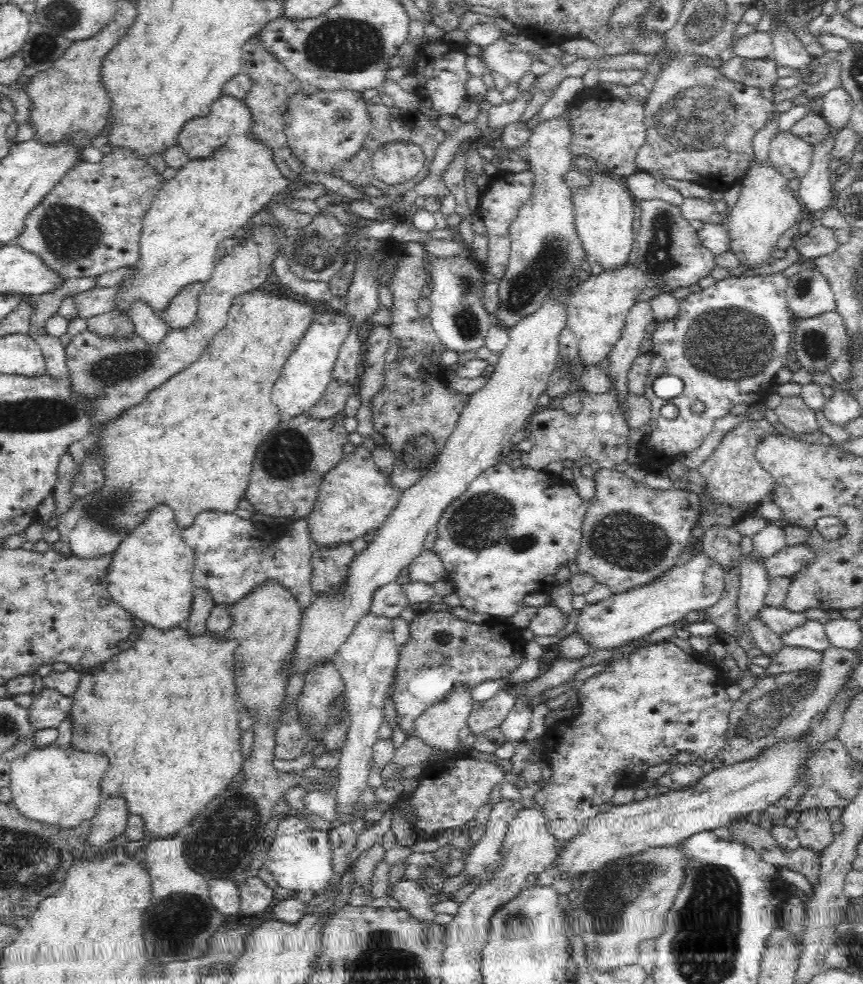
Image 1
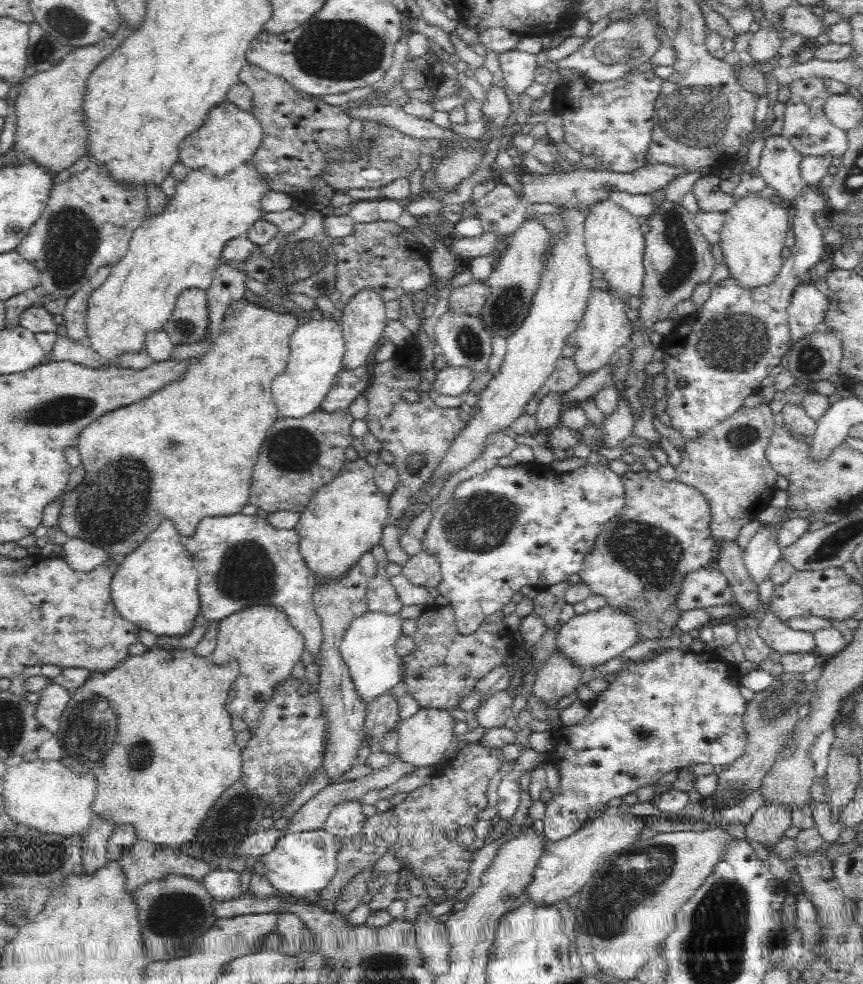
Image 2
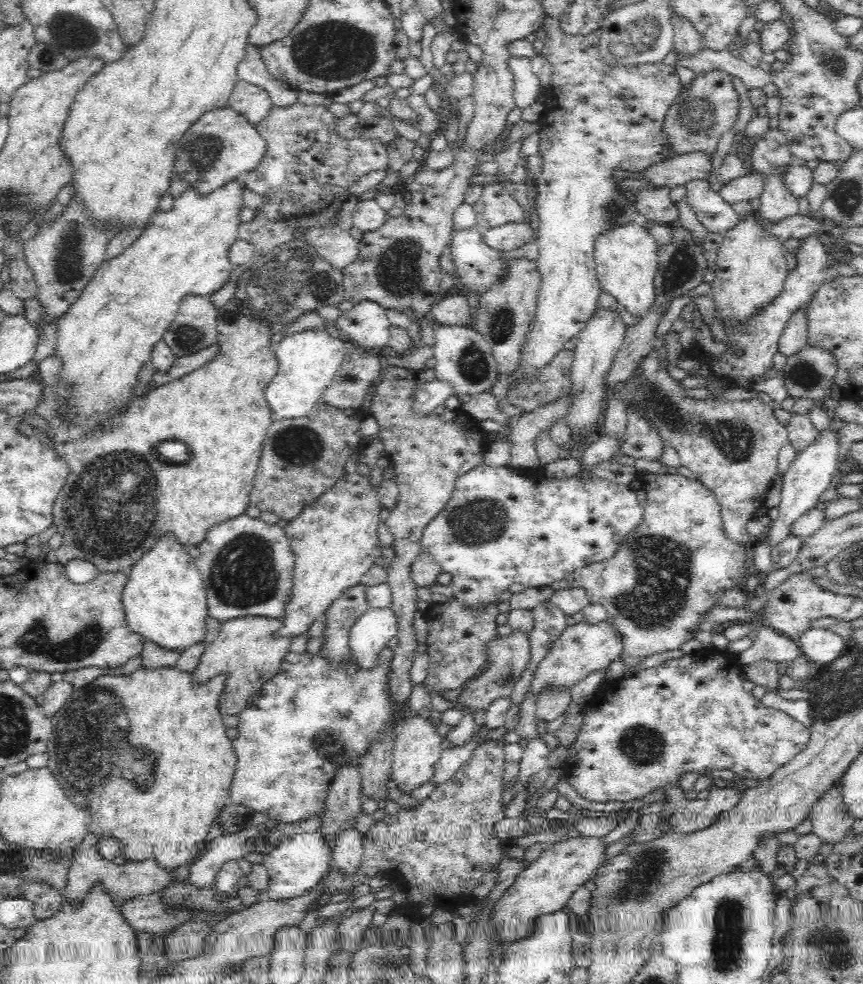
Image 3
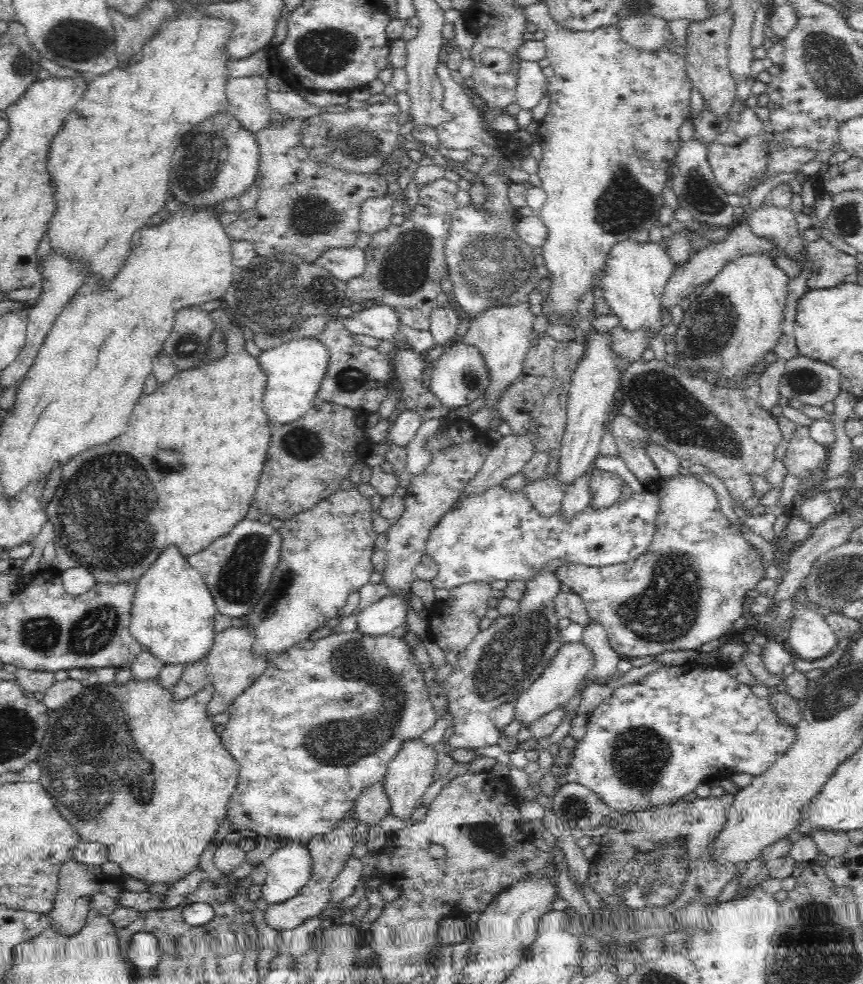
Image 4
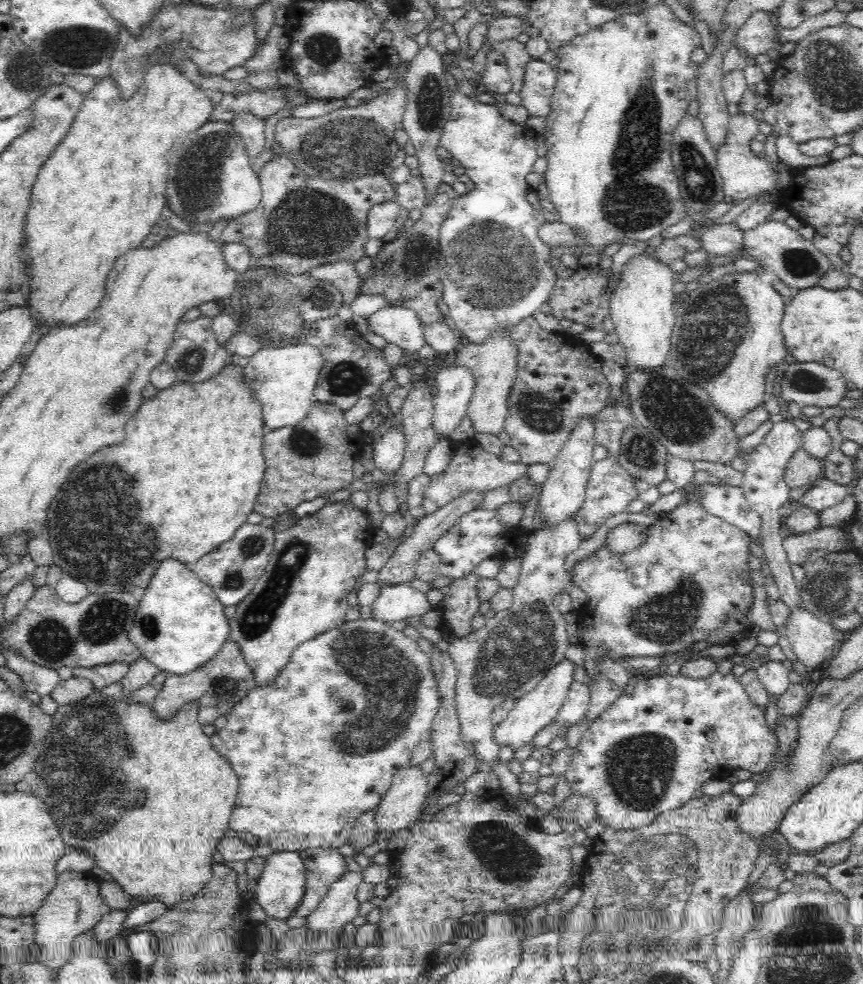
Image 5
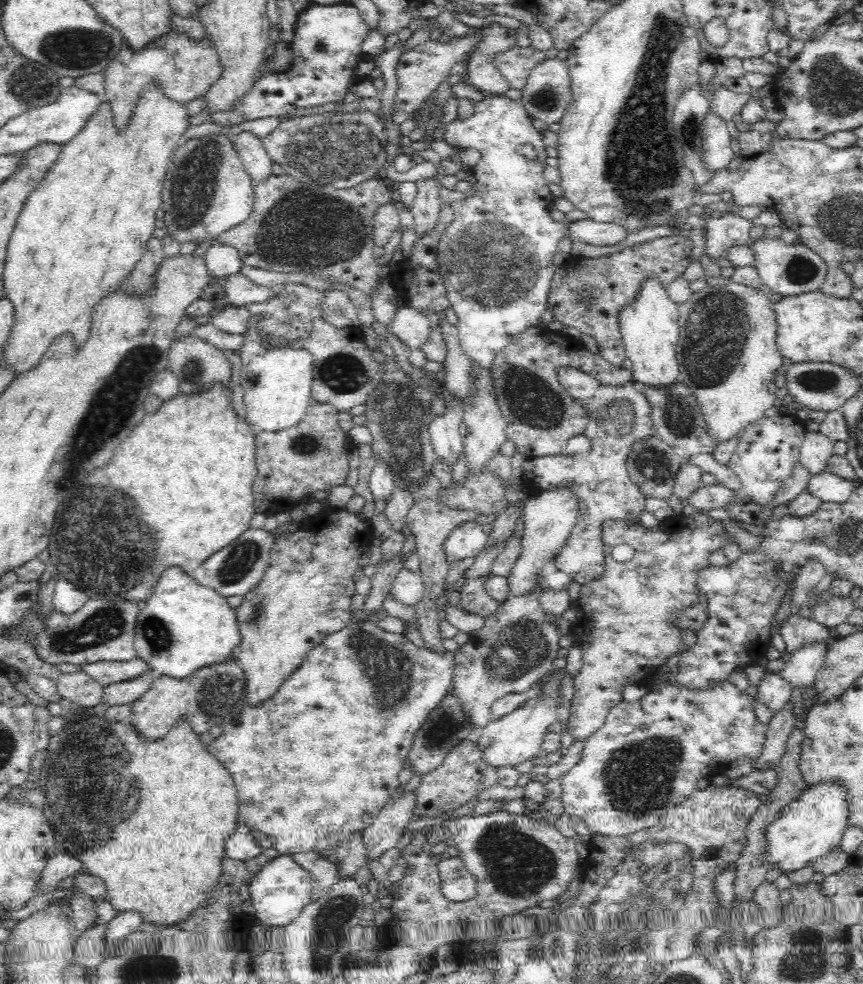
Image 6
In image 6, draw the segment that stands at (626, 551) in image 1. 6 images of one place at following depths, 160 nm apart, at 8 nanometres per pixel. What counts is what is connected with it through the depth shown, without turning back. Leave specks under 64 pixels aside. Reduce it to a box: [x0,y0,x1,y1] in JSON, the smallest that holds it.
[564,512,737,741]

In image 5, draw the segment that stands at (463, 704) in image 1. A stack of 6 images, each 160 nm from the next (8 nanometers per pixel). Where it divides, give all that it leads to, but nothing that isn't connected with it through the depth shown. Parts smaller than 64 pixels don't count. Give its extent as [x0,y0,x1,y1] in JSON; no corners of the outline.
[375,764,429,839]

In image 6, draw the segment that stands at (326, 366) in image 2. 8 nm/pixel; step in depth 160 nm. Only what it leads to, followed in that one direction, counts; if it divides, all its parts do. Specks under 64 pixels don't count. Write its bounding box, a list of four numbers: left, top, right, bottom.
[239,338,314,433]

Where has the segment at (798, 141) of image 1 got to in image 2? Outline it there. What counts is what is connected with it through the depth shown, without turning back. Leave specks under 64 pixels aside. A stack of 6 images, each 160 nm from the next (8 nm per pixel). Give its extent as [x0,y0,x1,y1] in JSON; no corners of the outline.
[758,135,807,205]

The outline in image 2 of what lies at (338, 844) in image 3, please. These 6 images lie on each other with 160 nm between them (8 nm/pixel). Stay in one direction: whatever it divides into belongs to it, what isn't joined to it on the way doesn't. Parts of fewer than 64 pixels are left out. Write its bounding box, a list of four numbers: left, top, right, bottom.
[323,798,366,846]

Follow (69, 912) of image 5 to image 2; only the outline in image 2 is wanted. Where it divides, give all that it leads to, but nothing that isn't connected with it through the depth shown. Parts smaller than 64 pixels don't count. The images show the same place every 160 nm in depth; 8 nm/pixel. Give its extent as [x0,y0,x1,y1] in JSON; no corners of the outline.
[82,816,212,895]

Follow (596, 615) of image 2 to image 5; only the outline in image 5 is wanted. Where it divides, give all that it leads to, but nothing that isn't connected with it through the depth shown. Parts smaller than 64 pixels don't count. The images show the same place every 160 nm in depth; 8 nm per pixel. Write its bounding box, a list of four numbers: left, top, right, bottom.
[493,658,576,749]

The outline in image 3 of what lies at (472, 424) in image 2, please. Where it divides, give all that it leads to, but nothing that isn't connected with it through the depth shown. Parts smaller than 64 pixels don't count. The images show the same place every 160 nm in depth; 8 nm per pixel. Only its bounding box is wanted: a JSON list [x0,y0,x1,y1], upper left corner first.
[507,16,682,394]

